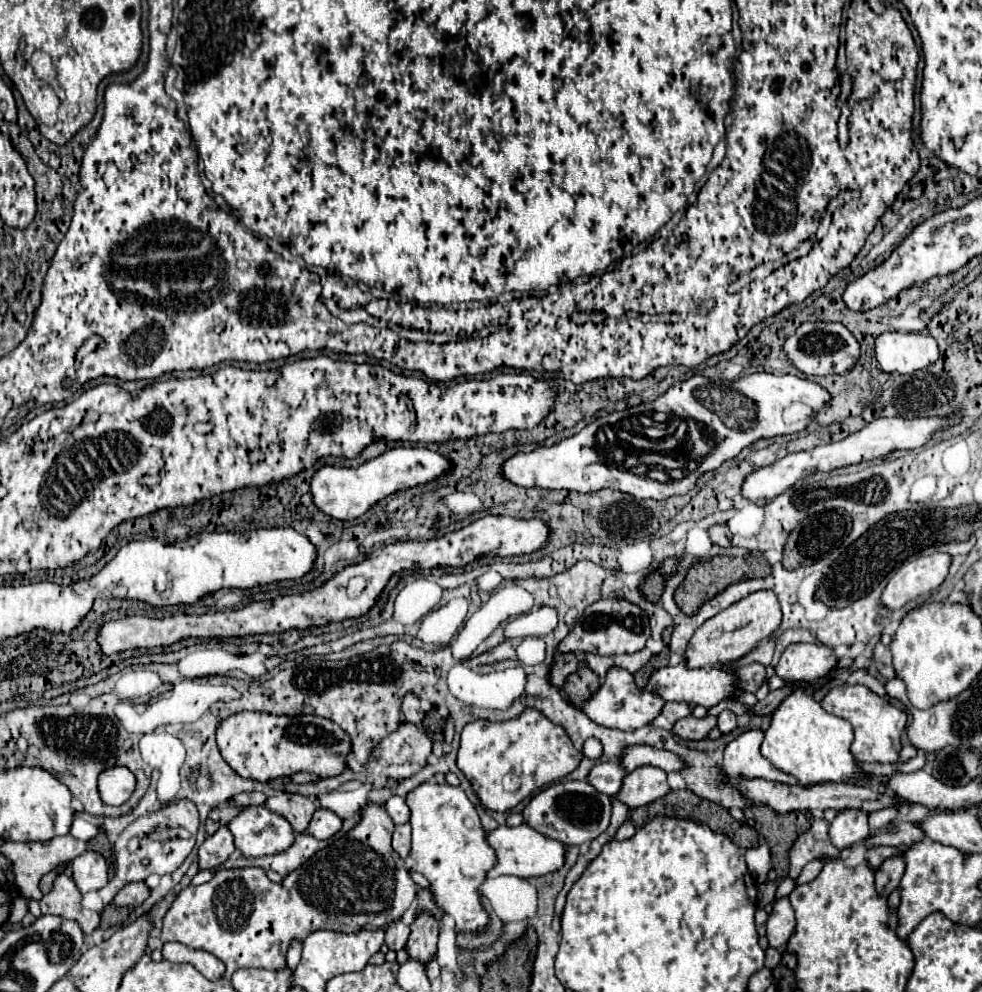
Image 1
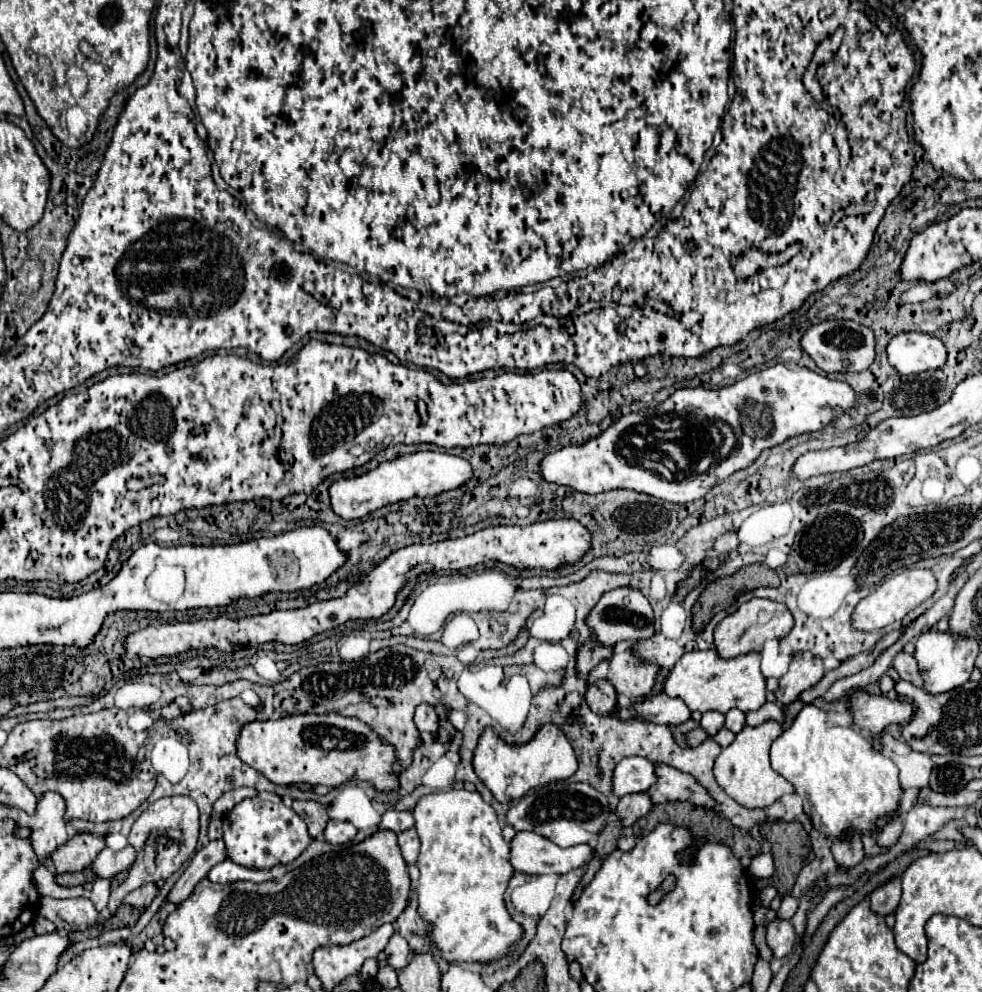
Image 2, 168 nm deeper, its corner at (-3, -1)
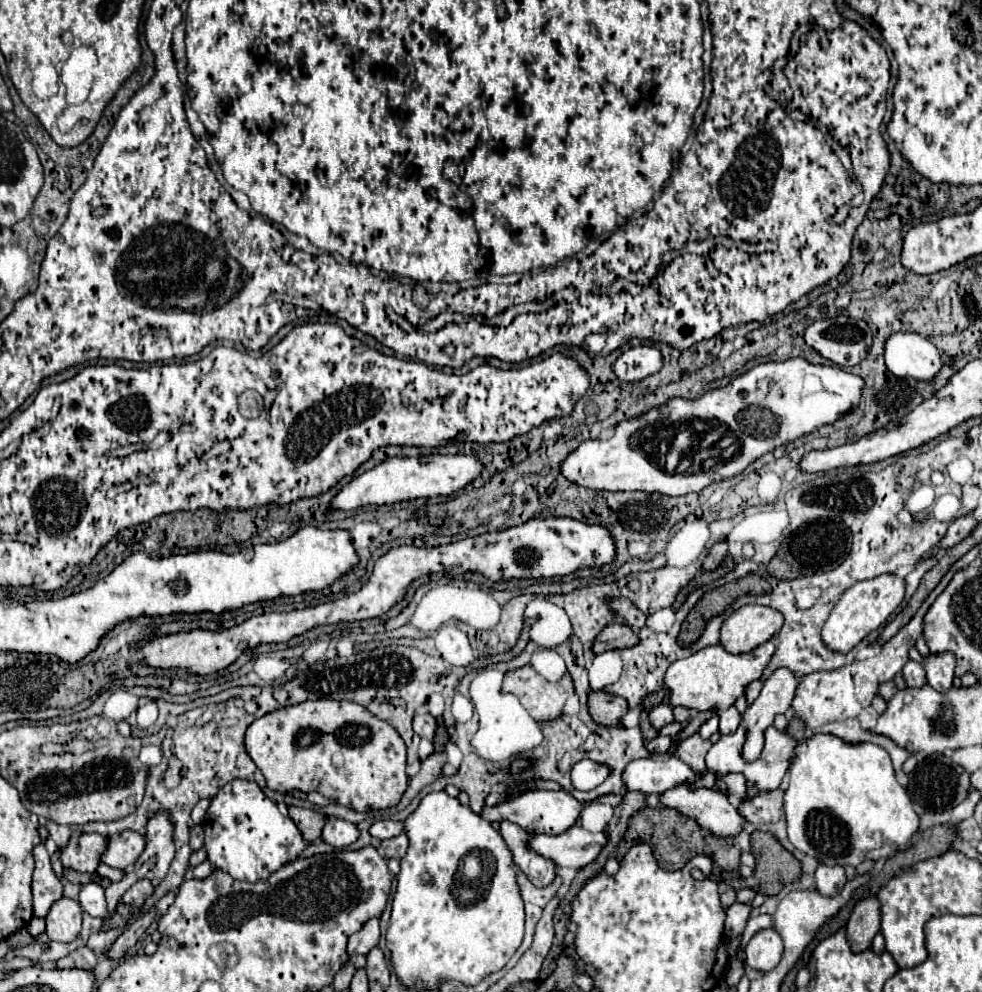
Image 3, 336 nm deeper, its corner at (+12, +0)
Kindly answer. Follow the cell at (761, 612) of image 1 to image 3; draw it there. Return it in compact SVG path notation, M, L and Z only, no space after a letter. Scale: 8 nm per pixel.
M745 605L721 627L721 645L729 653L749 653L783 627L783 615L771 607Z

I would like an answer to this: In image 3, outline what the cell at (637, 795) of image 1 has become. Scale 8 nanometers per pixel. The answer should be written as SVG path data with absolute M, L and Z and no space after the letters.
M677 785L661 795L661 803L695 819L715 837L733 839L745 827L745 817L729 803L727 795L713 789L691 789L689 785Z

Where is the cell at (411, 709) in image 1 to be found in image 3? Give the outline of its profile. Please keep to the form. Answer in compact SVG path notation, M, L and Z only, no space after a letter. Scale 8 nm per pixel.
M417 711L417 719L413 719L413 729L415 729L415 733L419 737L433 741L433 735L435 735L435 729L437 729L437 721L435 721L435 717L431 713Z

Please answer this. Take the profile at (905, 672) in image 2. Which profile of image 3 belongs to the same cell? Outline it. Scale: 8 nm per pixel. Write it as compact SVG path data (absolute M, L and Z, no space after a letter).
M909 661L905 667L903 667L903 679L909 687L925 687L927 685L927 675L925 675L925 667L921 663L915 663L915 661Z

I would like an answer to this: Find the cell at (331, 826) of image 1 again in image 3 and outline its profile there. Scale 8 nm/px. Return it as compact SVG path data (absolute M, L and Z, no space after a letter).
M343 819L327 821L327 825L323 829L323 841L337 847L337 849L355 843L357 839L359 839L357 825L349 823L349 821L343 821Z

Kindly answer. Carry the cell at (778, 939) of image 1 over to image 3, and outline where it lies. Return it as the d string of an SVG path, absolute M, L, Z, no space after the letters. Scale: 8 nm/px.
M775 929L757 931L747 945L747 965L757 971L771 971L781 961L783 941Z

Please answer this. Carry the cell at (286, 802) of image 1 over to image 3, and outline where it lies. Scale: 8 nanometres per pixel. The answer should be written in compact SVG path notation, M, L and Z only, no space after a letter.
M289 807L289 817L295 821L299 831L303 833L305 841L321 839L321 831L325 827L325 817L317 813L315 809L303 809L303 807Z

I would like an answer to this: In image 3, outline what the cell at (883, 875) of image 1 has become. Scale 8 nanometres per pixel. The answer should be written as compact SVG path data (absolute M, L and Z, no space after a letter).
M875 897L857 903L847 923L847 939L853 953L861 953L871 947L871 941L879 931L879 919L881 905Z

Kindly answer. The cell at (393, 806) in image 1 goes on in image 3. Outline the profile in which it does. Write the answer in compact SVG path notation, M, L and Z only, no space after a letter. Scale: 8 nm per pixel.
M381 819L381 821L375 821L369 829L369 833L377 839L391 839L391 837L397 837L403 833L403 823L399 821L389 821L389 819Z

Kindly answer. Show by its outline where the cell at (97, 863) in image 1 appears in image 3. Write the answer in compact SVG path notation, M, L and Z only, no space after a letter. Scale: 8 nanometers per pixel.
M123 831L117 837L109 839L109 851L103 855L103 863L115 869L129 869L135 865L139 855L145 849L145 837L135 831Z

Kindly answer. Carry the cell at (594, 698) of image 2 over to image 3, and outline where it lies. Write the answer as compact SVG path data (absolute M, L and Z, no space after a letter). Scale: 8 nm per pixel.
M591 691L589 695L589 713L593 721L605 727L619 727L623 715L627 713L627 701L615 697L607 691Z

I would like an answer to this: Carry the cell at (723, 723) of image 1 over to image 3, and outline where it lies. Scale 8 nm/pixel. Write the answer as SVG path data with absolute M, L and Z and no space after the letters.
M731 705L729 709L719 713L719 721L721 721L719 733L733 733L741 725L741 713Z

